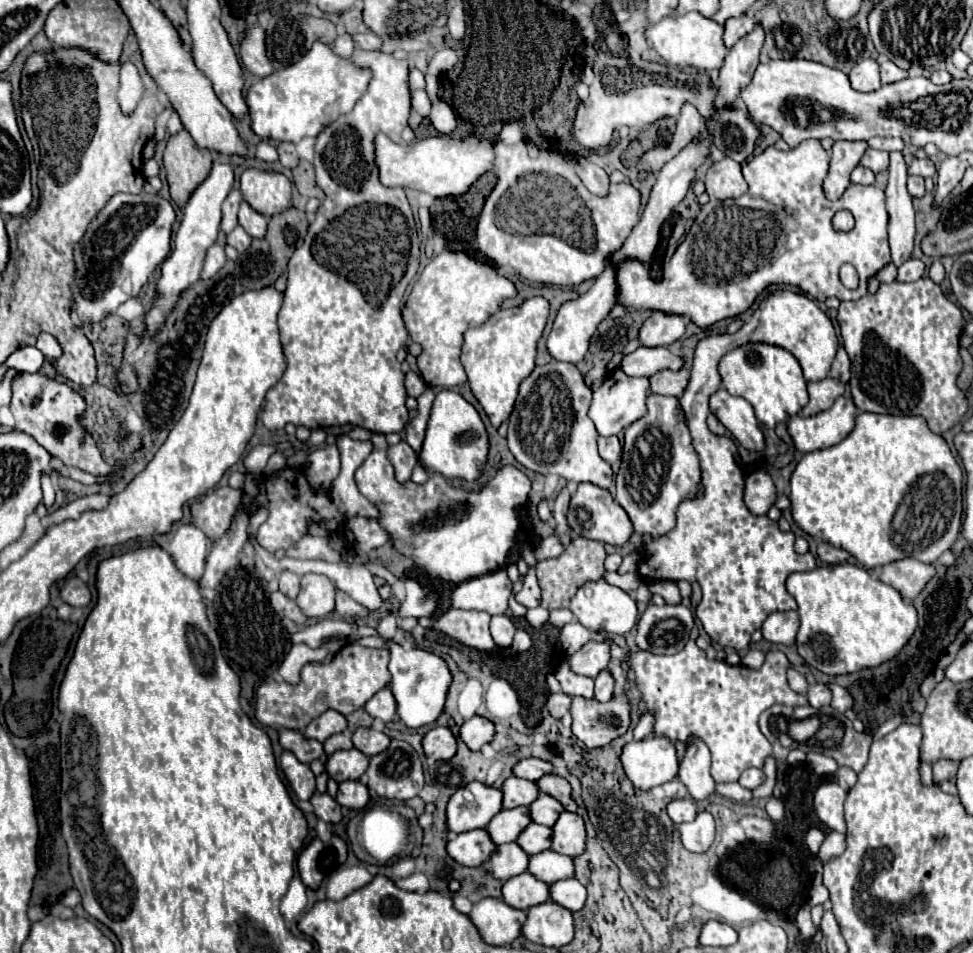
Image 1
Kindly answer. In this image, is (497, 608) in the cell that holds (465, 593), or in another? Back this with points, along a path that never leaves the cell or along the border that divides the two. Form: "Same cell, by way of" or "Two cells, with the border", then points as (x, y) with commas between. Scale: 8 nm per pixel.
Same cell, by way of (481, 602)

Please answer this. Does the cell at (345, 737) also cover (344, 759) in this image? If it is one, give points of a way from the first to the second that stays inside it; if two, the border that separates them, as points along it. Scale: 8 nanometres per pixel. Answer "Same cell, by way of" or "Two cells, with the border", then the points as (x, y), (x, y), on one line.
Two cells, with the border (325, 757), (329, 757), (331, 756), (331, 754), (334, 754), (339, 750), (351, 750), (351, 748), (354, 747)

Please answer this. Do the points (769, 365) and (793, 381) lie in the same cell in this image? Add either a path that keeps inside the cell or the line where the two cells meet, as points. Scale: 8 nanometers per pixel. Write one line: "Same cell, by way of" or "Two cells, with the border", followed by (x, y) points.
Same cell, by way of (781, 372)

